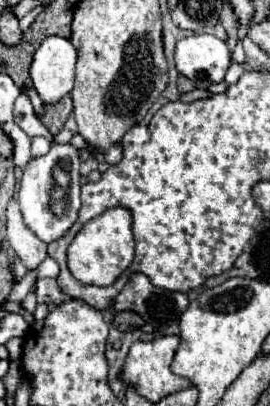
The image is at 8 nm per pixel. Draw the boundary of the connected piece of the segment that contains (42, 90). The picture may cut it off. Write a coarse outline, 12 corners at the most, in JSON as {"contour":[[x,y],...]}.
{"contour":[[48,36],[30,78],[44,104],[74,86],[76,50]]}

